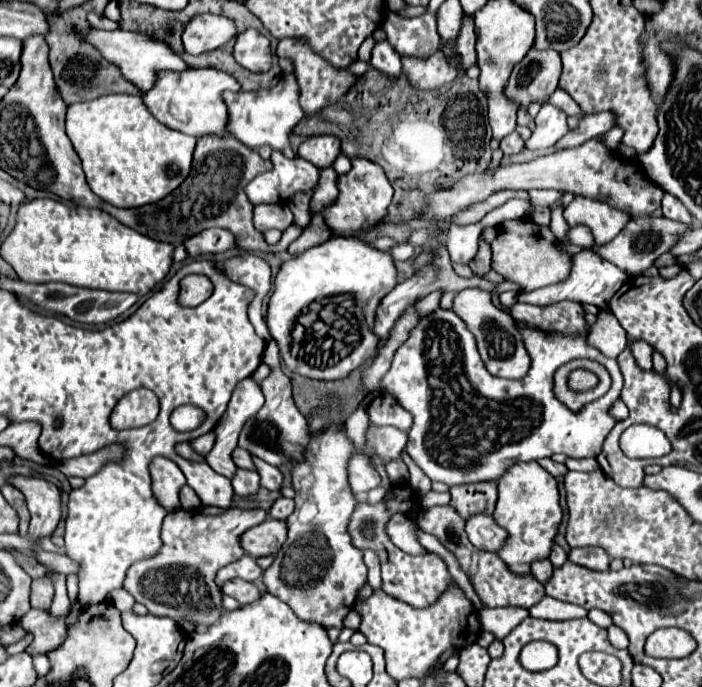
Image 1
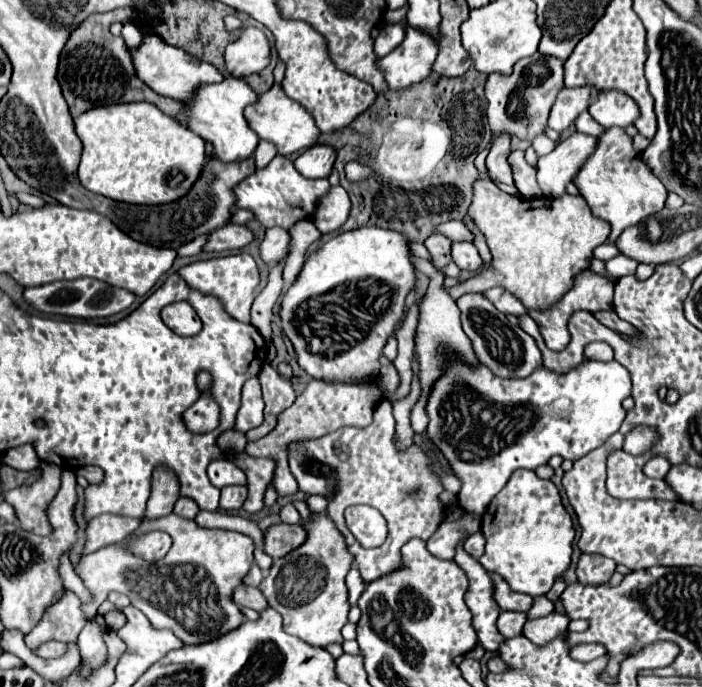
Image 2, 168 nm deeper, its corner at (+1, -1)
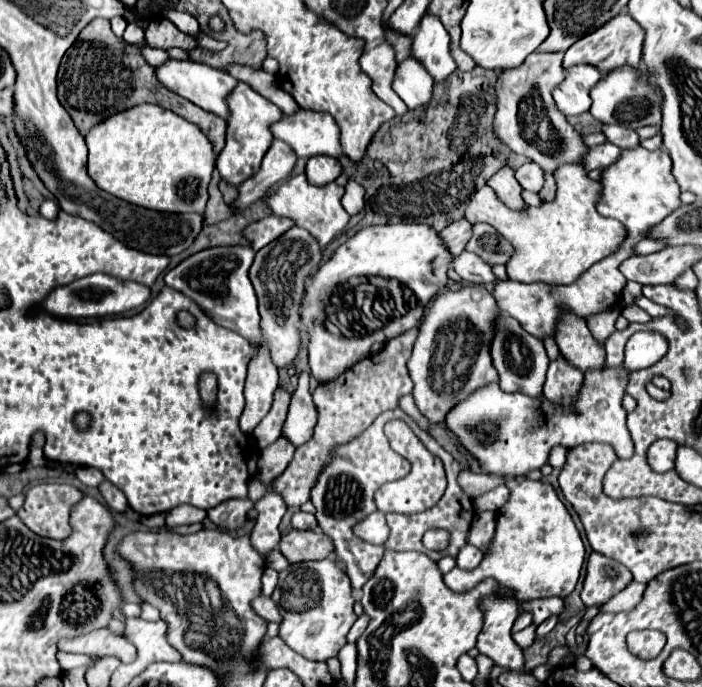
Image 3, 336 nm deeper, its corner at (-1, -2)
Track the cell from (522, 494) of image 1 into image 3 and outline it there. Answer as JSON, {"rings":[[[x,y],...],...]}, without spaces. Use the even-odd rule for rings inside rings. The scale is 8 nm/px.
{"rings":[[[510,478],[510,500],[496,512],[498,528],[490,554],[474,570],[452,568],[444,582],[454,592],[468,592],[484,578],[494,578],[514,590],[518,602],[548,596],[568,596],[580,576],[584,562],[584,544],[566,506],[550,484],[528,478]]]}

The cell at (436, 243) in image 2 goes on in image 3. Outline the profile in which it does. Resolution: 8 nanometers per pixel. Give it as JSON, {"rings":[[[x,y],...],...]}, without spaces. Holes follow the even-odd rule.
{"rings":[[[462,218],[462,220],[456,220],[456,222],[452,222],[450,226],[446,226],[440,234],[442,234],[442,238],[446,240],[450,252],[452,252],[454,256],[458,256],[458,254],[462,254],[464,248],[466,248],[466,242],[468,242],[468,238],[470,238],[470,234],[472,234],[472,224],[470,224],[466,218]]]}

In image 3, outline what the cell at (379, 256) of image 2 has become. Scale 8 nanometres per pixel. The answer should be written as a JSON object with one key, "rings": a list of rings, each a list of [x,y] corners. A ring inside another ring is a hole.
{"rings":[[[386,224],[362,228],[354,238],[346,240],[336,254],[312,274],[306,286],[306,300],[302,304],[302,322],[310,334],[310,368],[318,382],[330,382],[358,360],[370,354],[374,342],[388,342],[390,338],[416,328],[422,320],[424,308],[448,284],[448,270],[454,262],[444,238],[426,224]]]}

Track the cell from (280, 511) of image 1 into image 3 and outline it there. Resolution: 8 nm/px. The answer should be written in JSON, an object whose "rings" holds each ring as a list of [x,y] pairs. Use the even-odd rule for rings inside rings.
{"rings":[[[296,512],[292,518],[292,526],[296,530],[318,530],[318,522],[314,518],[314,514],[306,514],[306,512]]]}

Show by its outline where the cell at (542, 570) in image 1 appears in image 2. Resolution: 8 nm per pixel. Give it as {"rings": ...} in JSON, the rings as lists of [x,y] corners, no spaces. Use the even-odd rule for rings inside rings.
{"rings":[[[544,595],[544,597],[534,597],[534,605],[532,609],[528,611],[528,619],[532,617],[542,617],[542,615],[548,615],[554,611],[554,603]]]}

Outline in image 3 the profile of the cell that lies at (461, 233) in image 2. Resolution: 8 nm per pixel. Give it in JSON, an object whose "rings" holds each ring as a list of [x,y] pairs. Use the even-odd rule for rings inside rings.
{"rings":[[[474,224],[474,234],[466,246],[468,252],[478,254],[488,264],[506,264],[514,256],[514,246],[502,238],[490,224]]]}

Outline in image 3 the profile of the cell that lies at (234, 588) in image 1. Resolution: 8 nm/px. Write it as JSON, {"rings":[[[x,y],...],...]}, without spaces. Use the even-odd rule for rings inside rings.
{"rings":[[[266,596],[256,598],[256,600],[252,602],[252,608],[254,608],[266,622],[278,622],[278,624],[282,622],[282,616],[280,616],[276,604],[274,604],[270,598],[266,598]]]}

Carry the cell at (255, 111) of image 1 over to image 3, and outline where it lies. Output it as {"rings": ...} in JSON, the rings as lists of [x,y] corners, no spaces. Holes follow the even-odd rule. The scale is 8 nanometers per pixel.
{"rings":[[[298,110],[292,116],[284,116],[272,124],[274,138],[284,140],[300,158],[312,158],[318,154],[342,158],[346,156],[340,144],[340,130],[336,120],[326,112]]]}

